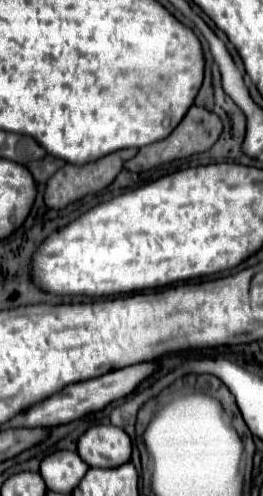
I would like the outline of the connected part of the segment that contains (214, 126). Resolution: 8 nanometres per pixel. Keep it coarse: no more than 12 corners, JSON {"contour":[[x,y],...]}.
{"contour":[[191,106],[165,138],[143,146],[125,170],[209,150],[223,132],[217,114]]}

